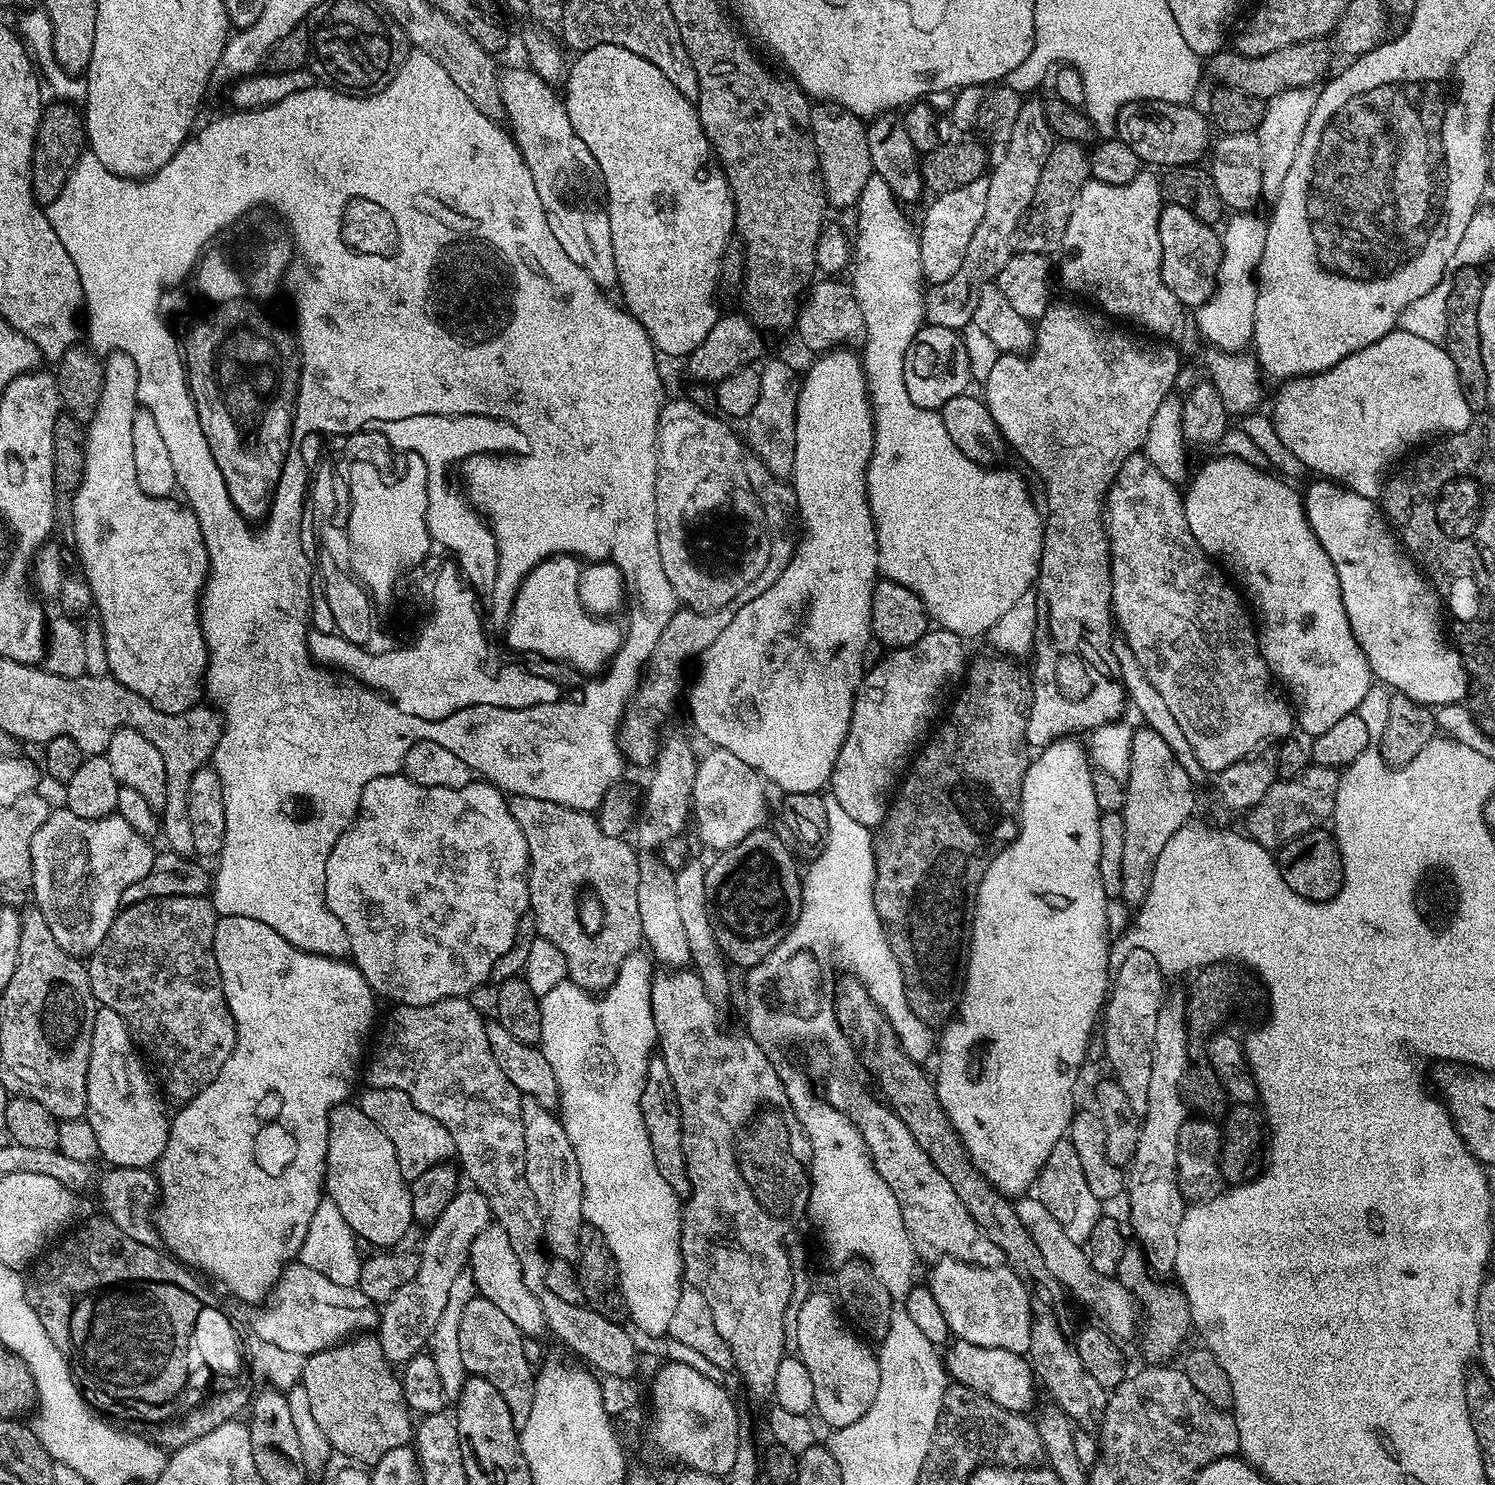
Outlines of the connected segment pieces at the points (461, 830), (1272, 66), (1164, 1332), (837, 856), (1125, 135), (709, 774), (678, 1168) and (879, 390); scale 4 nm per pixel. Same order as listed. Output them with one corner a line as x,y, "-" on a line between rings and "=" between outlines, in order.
397,774
374,778
374,782
364,787
356,819
338,838
334,850
330,850
330,858
326,858
326,902
346,930
351,963
364,975
377,997
385,996
396,1006
430,1006
455,996
471,997
471,992
479,984
489,983
494,962
514,946
518,922
529,911
528,847
522,826
518,826
514,814
510,814
508,802
509,797
505,793
487,782
473,782
461,788
431,788
=
1320,38
1303,40
1261,56
1241,56
1235,50
1221,50
1211,57
1207,64
1217,85
1237,88
1246,94
1254,94
1258,99
1266,102
1271,96
1277,96
1286,90
1310,88
1317,83
1315,80
1325,79
1324,71
1328,68
1328,48
1324,43
1325,41
=
1136,1244
1125,1245
1122,1254
1122,1260
1118,1264
1115,1279
1128,1292
1132,1293
1146,1308
1148,1322
1143,1323
1144,1338
1142,1340
1142,1354
1144,1362
1150,1366
1160,1366
1167,1363
1177,1351
1181,1351
1181,1344
1185,1340
1188,1332
1192,1330
1192,1315
1190,1314
1187,1298
1179,1287
1173,1288
1152,1288
1150,1281
1146,1280
1150,1272
1147,1265
1147,1259
1143,1249
=
835,806
834,815
828,821
828,840
820,849
816,860
809,866
808,872
802,876
802,899
800,902
800,917
796,919
801,926
826,926
827,932
840,944
844,956
856,964
860,976
868,980
868,988
872,988
872,996
880,1000
884,1016
894,1026
894,1030
900,1036
900,1044
907,1050
909,1056
921,1058
920,1056
933,1055
934,1032
914,1010
910,1010
910,1002
906,998
906,986
904,975
900,969
898,958
894,958
894,950
890,950
890,942
884,933
882,922
878,918
878,910
874,906
874,880
876,878
876,849
874,847
873,833
862,822
854,822
850,814
842,806
=
1149,100
1147,102
1128,102
1117,111
1114,117
1116,123
1115,135
1122,142
1126,142
1126,146
1130,146
1130,150
1134,150
1134,154
1138,154
1138,158
1145,165
1156,166
1152,164
1164,164
1163,166
1192,166
1197,162
1205,159
1206,153
1210,148
1210,140
1208,144
1208,128
1209,121
1206,119
1203,111
1195,112
1189,105
1184,102
1173,102
1167,104
1161,100
=
712,748
699,757
696,777
692,787
694,824
700,827
700,840
708,848
723,850
732,848
746,834
756,828
765,827
768,816
768,796
764,793
765,781
742,758
730,754
730,750
=
659,1054
653,1055
648,1061
648,1077
644,1083
640,1105
642,1106
642,1118
646,1122
646,1130
650,1134
650,1148
654,1150
654,1162
658,1166
658,1174
666,1178
666,1182
676,1191
677,1196
688,1197
692,1193
692,1187
684,1157
680,1106
676,1101
672,1079
666,1070
666,1062
=
873,175
869,180
866,182
866,186
862,190
862,194
860,195
860,202
858,205
858,211
855,213
856,216
856,228
860,233
857,234
856,240
854,236
854,260
856,264
856,273
853,274
852,280
850,279
850,287
853,292
856,294
856,301
860,304
860,309
862,310
862,318
864,319
864,334
862,337
862,345
864,344
864,352
862,351
862,363
864,366
864,379
868,382
868,398
872,402
872,423
875,427
876,433
874,434
874,442
872,443
872,457
870,458
870,462
868,463
868,505
870,506
870,510
872,511
872,520
876,524
876,545
878,546
878,572
883,579
886,580
893,580
894,582
898,582
902,586
906,586
909,590
915,594
921,602
924,603
924,608
929,614
929,617
939,627
945,628
948,632
953,632
954,634
958,634
961,638
969,638
968,636
980,636
982,637
985,634
988,634
991,628
994,626
996,622
998,622
998,618
1002,617
1002,614
1006,613
1006,610
1010,609
1010,606
1014,605
1014,602
1017,601
1022,594
1027,591
1030,591
1034,588
1036,583
1036,577
1040,575
1040,559
1042,558
1042,550
1044,549
1044,516
1042,515
1041,509
1040,512
1036,509
1036,504
1032,501
1032,496
1028,493
1028,488
1024,485
1024,480
1022,477
1019,476
1016,472
1007,472
1004,469
1004,466
985,466
982,464
976,464
970,458
966,458
966,454
962,454
962,450
958,450
958,446
954,446
954,442
950,438
950,434
946,430
946,426
942,422
942,418
940,417
939,411
930,409
930,408
923,408
922,406
918,406
913,402
910,398
910,394
906,394
906,354
910,350
910,342
912,339
916,337
918,334
918,330
920,327
925,323
924,318
924,298
926,295
925,289
922,287
920,289
920,284
922,285
922,273
920,270
920,242
915,231
912,232
908,229
908,220
906,217
900,213
901,205
897,203
894,199
892,191
890,190
890,186
886,186
886,182
881,178
881,176

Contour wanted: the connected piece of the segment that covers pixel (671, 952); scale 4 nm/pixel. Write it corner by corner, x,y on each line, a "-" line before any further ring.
640,856
640,881
638,882
638,914
642,918
643,943
650,949
651,955
660,960
665,969
684,970
692,963
690,942
686,942
686,929
682,926
682,913
678,910
678,894
676,893
676,873
667,868
656,856

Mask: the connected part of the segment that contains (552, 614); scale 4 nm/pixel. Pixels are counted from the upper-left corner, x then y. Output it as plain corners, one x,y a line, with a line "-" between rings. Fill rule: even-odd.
561,554
544,560
523,580
510,606
512,610
506,640
511,651
520,654
534,652
548,660
568,664
580,672
595,673
594,675
601,673
611,663
612,657
621,646
623,631
612,622
613,619
594,617
586,611
578,594
581,569
581,563
575,557

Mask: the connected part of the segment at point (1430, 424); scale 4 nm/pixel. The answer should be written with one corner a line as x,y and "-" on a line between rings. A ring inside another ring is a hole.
1399,330
1387,332
1378,338
1378,342
1342,358
1342,362
1324,372
1285,380
1279,388
1270,419
1275,424
1282,447
1293,452
1310,471
1316,472
1312,474
1317,477
1343,484
1375,501
1381,499
1386,473
1393,467
1391,464
1407,448
1414,447
1427,436
1439,437
1466,430
1474,419
1470,406
1466,406
1466,398
1462,398
1458,370
1448,349

